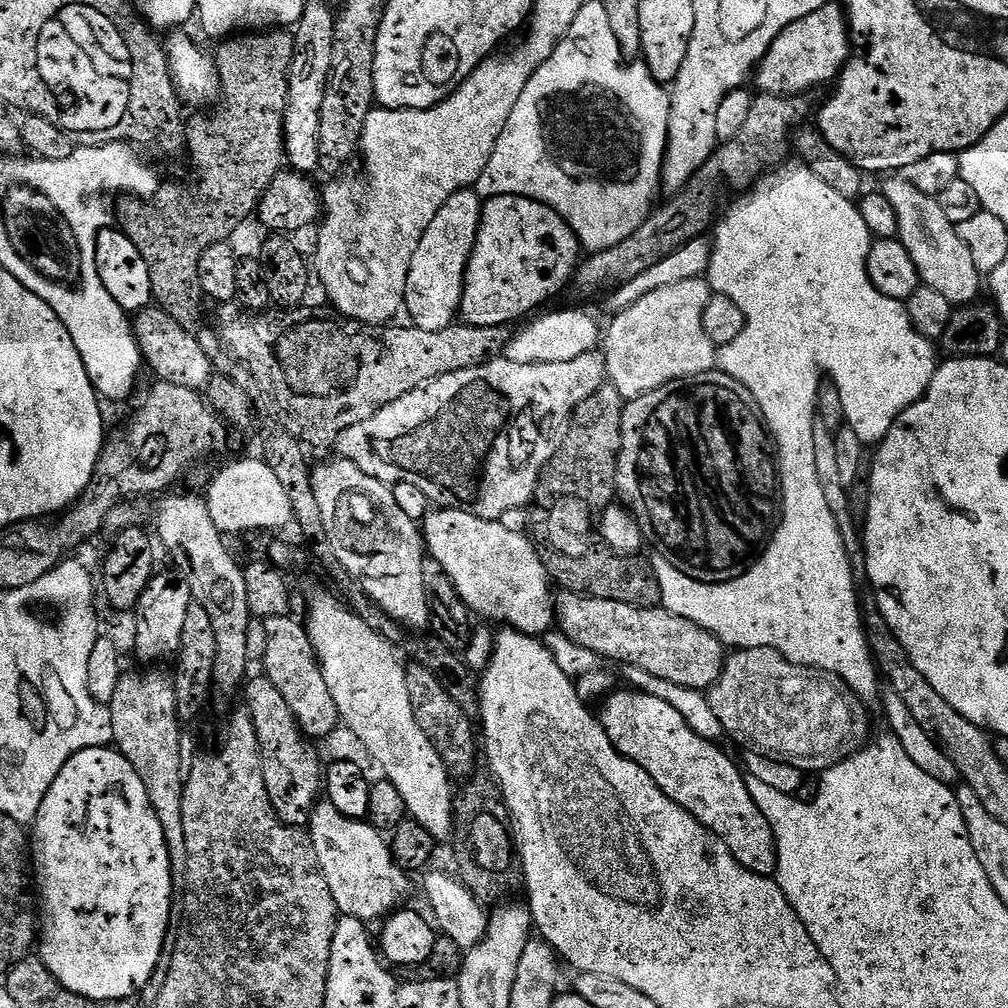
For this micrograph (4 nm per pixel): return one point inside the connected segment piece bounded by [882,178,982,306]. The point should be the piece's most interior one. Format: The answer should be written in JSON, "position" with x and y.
{"position":[944,262]}

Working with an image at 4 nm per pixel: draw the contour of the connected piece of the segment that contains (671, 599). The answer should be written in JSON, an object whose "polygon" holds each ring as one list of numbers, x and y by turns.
{"polygon":[[795,163,790,165,789,168,780,166,767,174,761,175,760,179,747,192,731,201,733,204,729,206,728,213,725,216,723,213,715,221,714,233,716,232,716,237,711,237,710,240,712,257,708,263,706,273,708,287,712,289,713,293,717,296,730,298,730,302,734,302,738,306,738,310,742,310,742,314,746,317,746,326,742,330,742,334,738,334,738,338,734,338,734,342,725,344,719,349,718,368,719,371,732,376,738,382,742,382,742,386,746,386,746,390,750,390,750,394,754,394,754,402,758,402,760,414,764,417,771,439,778,449,778,460,782,465,782,515,778,521,778,527,772,536,772,540,768,543,764,555,760,557,760,561,746,574,742,574,725,584,703,584,698,582,694,578,682,574,682,570,678,570,673,564,666,562,666,558,658,555,651,557,650,567,660,587,660,604,663,608,678,614,682,618,690,618,690,622,702,626,707,632,717,633,720,639,726,642,729,649,736,650,741,646,772,648,778,654,786,657,792,664,800,664,804,668,821,668,840,676,857,698,865,702,872,702,876,695,876,699,881,695,882,677,876,663,872,660,872,652,868,648,868,633,864,626,862,603,860,604,859,598,856,597,856,580,852,577,854,565,849,560,848,552,844,548,844,539,840,533,838,522,830,510,830,505,826,502,826,494,822,494,822,482,818,482,818,474,814,466,814,422,818,419,816,415,816,395,820,389,822,374,826,374,827,379,832,380,834,386,838,386,838,394,842,398,847,427,852,428,854,434,858,434,860,441,869,442,869,440,873,440,873,442,879,442,886,438,886,434,894,426,897,418,914,402,918,402,923,398,924,392,930,386,938,367,938,359,936,360,938,352,933,341,927,340,922,334,918,334,918,330,910,322,905,305,894,298,886,298,886,294,879,292,870,282,868,277,868,255,872,249,874,237,871,230,866,226,859,207,853,201,842,198,842,195,838,194,833,187,826,186,826,183,822,182,822,178,818,178,814,171,805,167,803,163]]}

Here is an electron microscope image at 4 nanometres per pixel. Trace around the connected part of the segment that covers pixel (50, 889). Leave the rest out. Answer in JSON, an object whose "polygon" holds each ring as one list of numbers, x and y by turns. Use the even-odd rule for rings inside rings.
{"polygon":[[115,747,87,748,74,754,70,762,62,766,46,798,42,798,42,806,38,810,36,819,30,825,30,868,34,873,34,888,38,893,38,955,46,970,50,970,50,974,54,974,54,978,58,978,58,982,62,982,66,990,74,990,74,994,82,994,97,1002,131,1000,137,994,143,993,144,987,150,983,157,968,161,967,162,957,170,940,168,923,171,920,173,923,174,920,172,863,170,854,166,850,166,838,162,834,162,822,158,822,158,814,154,814,154,806,150,806,146,786,142,786,142,778,134,774,134,766,130,766,130,762,126,762,126,758,121,752,117,752]]}

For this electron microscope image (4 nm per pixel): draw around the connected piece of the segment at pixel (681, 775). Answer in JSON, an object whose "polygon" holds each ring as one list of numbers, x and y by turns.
{"polygon":[[627,690,628,692,613,691,603,701,604,709,598,712,598,719,610,742,627,760,633,760,665,794,682,810,686,810,704,828,712,832,719,840,728,847,732,857,746,870,750,870,759,876,775,877,776,875,776,839,772,833,770,822,766,822,766,814,754,806,754,798,750,798,748,781,741,765,736,764,723,752,719,743,702,738,662,698,654,698,650,694,639,690]]}

